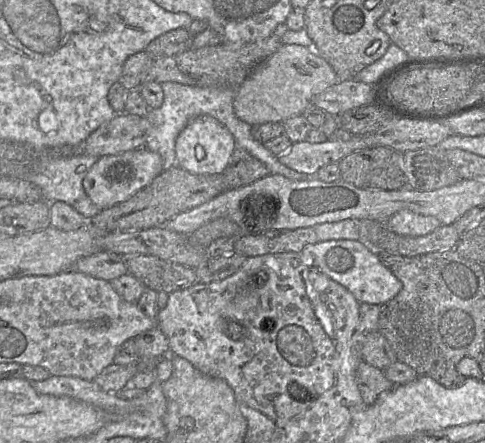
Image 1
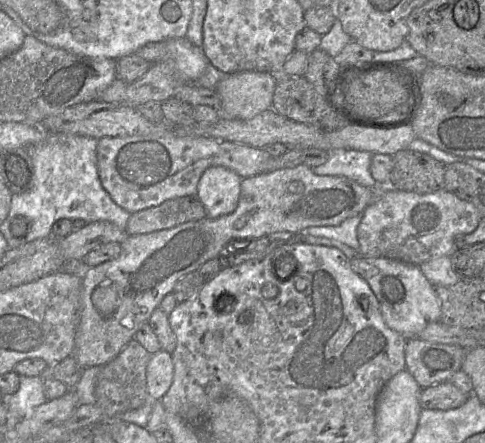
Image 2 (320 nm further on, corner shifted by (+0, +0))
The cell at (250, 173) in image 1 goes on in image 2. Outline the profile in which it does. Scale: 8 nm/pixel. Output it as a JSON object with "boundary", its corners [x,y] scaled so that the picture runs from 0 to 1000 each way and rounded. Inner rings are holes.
{"boundary":[[[404,440],[375,442],[270,483],[260,521],[268,533],[305,528],[425,490],[425,474]]]}

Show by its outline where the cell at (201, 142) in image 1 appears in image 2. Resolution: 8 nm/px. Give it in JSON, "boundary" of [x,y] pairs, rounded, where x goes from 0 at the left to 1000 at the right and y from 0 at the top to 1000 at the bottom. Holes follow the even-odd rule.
{"boundary":[[[437,375],[416,393],[404,442],[425,474],[425,488],[441,494],[478,481],[493,454],[499,402],[482,386],[460,375]]]}

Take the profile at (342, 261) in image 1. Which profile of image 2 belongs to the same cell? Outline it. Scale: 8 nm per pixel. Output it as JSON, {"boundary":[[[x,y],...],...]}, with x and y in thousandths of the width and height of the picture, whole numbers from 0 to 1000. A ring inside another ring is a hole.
{"boundary":[[[736,580],[722,587],[726,609],[767,652],[796,734],[837,765],[862,756],[887,729],[905,727],[909,679],[897,648],[876,628],[864,598],[839,596],[800,582]]]}

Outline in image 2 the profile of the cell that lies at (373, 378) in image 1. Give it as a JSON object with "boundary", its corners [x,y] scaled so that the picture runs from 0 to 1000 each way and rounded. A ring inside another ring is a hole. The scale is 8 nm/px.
{"boundary":[[[918,860],[870,878],[864,907],[870,923],[926,926],[948,919],[963,901],[965,889]]]}

